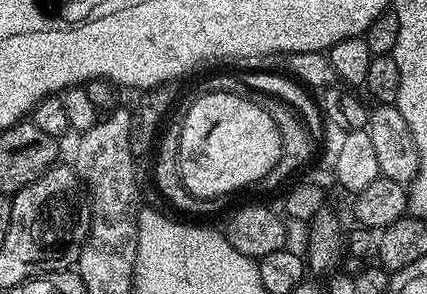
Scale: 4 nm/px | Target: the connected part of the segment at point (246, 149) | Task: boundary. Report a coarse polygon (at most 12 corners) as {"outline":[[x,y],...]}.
{"outline":[[198,94],[179,177],[197,199],[266,178],[279,129],[252,98]]}

